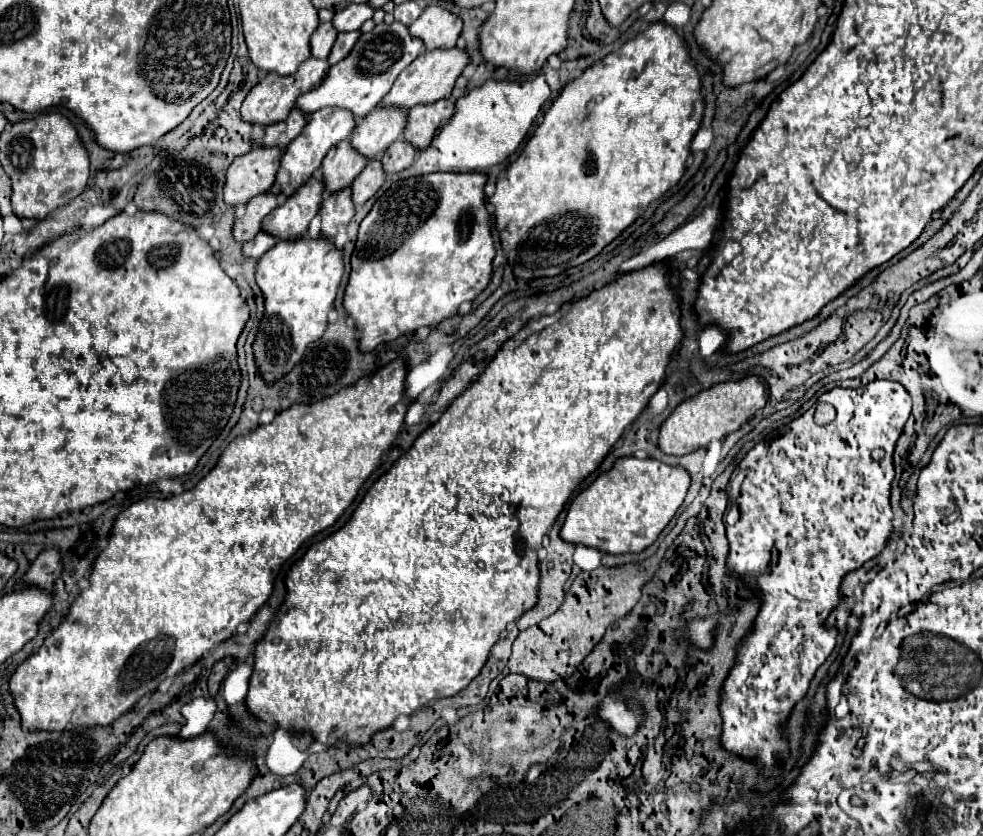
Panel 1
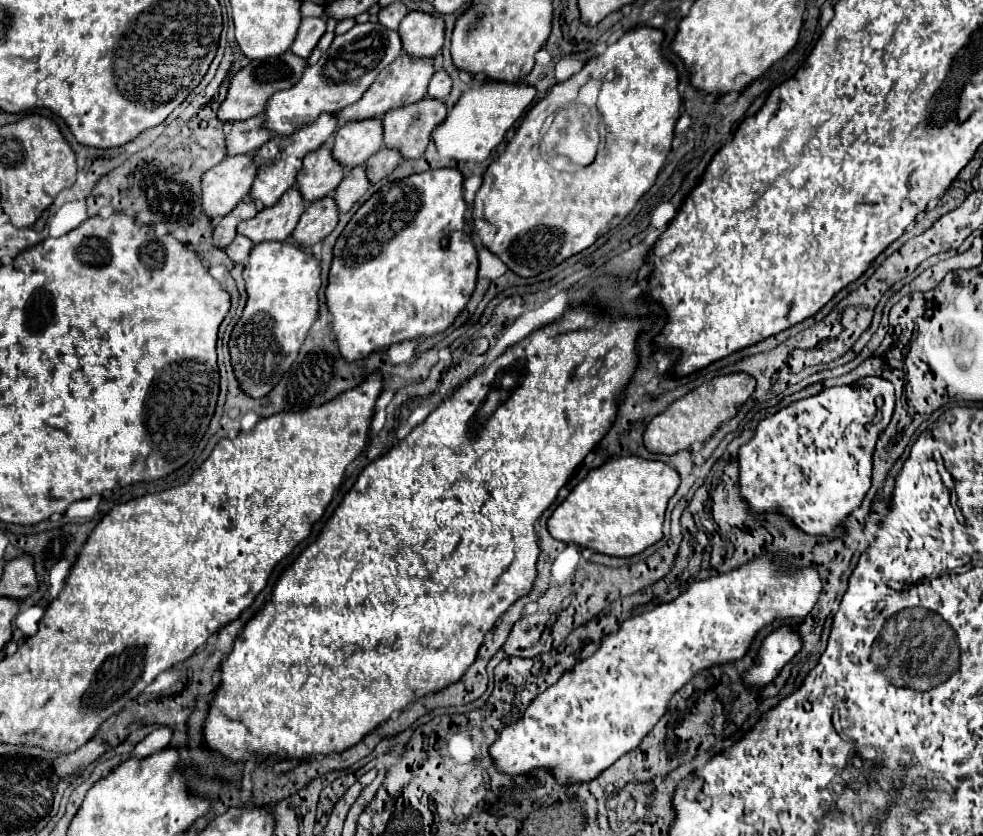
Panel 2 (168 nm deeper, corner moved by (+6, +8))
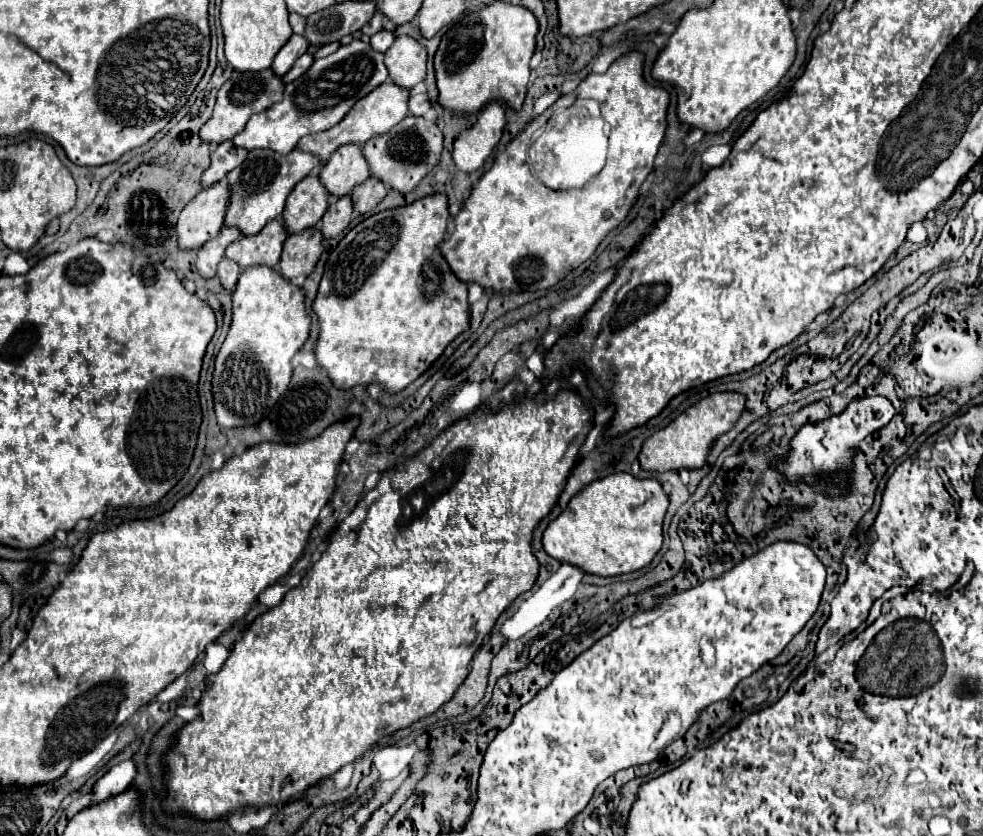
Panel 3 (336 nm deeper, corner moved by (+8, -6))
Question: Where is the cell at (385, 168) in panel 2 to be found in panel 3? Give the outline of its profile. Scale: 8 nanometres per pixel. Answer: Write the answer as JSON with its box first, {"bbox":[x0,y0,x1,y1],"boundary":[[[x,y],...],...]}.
{"bbox":[352,176,386,214],"boundary":[[[370,176],[368,180],[364,180],[362,184],[358,184],[352,190],[352,202],[354,202],[354,210],[364,214],[364,212],[372,212],[376,208],[378,202],[382,202],[382,198],[386,196],[386,184],[380,182],[378,178]]]}

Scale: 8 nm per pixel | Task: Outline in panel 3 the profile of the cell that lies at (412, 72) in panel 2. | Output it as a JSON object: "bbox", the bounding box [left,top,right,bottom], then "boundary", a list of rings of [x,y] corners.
{"bbox":[298,80,410,162],"boundary":[[[388,80],[388,82],[380,84],[378,88],[374,88],[368,96],[358,100],[358,104],[354,104],[354,108],[344,116],[342,124],[336,124],[334,128],[330,128],[326,132],[318,132],[314,136],[302,138],[298,142],[298,148],[304,150],[304,152],[312,152],[322,162],[326,162],[332,156],[332,152],[336,152],[340,146],[344,146],[344,144],[364,144],[370,138],[392,130],[394,124],[400,124],[408,116],[408,100],[410,100],[410,90],[406,90],[406,88]]]}

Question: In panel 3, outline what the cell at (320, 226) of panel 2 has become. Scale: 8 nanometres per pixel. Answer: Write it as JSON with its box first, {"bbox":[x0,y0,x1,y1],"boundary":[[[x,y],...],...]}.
{"bbox":[280,226,324,280],"boundary":[[[318,226],[306,228],[302,232],[290,234],[284,242],[284,252],[280,260],[280,272],[284,278],[292,280],[300,274],[310,274],[324,252],[324,236]]]}

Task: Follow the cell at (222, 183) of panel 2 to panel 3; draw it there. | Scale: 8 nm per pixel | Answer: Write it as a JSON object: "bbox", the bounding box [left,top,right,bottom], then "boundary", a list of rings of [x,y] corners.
{"bbox":[176,178,230,250],"boundary":[[[226,178],[198,192],[198,196],[194,196],[194,200],[190,200],[190,204],[186,204],[186,208],[180,212],[176,224],[180,248],[196,250],[210,238],[218,236],[220,228],[224,226],[228,202],[230,184]]]}

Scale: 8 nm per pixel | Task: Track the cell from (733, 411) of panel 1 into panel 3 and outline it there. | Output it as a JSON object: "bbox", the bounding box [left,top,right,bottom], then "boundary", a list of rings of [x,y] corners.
{"bbox":[638,392,746,472],"boundary":[[[716,392],[708,398],[700,400],[698,404],[690,406],[686,412],[682,412],[676,420],[672,420],[666,428],[652,434],[638,456],[640,466],[650,472],[668,472],[668,470],[680,470],[680,468],[700,468],[706,462],[708,450],[712,442],[726,434],[736,420],[742,416],[746,404],[746,396],[738,392]]]}

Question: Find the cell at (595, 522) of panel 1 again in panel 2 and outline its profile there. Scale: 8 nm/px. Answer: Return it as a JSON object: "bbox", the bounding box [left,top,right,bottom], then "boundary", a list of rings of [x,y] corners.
{"bbox":[548,456,680,556],"boundary":[[[624,456],[602,464],[568,494],[548,518],[552,538],[606,556],[636,556],[662,538],[668,500],[680,486],[680,476],[660,460]]]}

